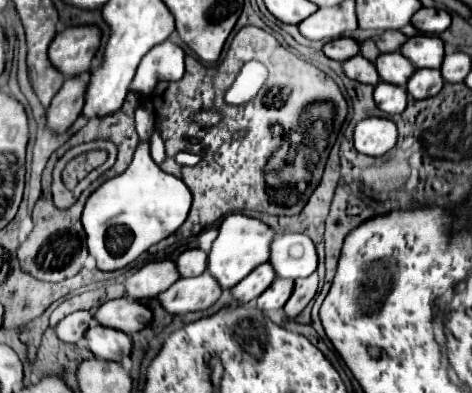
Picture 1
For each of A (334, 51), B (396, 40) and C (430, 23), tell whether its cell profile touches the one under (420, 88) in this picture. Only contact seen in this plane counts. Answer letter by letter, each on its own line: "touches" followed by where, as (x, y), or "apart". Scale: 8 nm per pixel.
A: apart
B: apart
C: apart

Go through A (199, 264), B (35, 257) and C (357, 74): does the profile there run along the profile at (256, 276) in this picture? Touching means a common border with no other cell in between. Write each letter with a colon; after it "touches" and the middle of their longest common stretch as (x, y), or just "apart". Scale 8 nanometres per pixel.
A: apart
B: apart
C: apart

